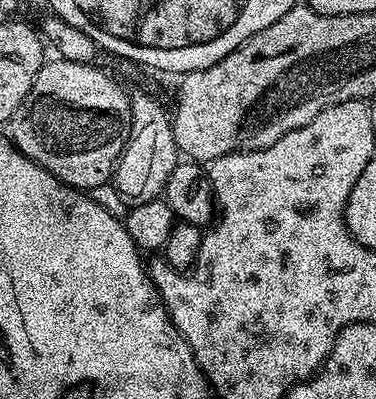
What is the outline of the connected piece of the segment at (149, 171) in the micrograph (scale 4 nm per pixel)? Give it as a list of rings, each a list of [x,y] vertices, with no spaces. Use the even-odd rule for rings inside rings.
[[[133,94],[131,98],[133,113],[133,133],[121,159],[117,161],[115,183],[117,190],[129,201],[129,204],[149,202],[164,191],[171,172],[179,161],[177,141],[173,135],[173,123],[170,115],[161,111],[161,106],[149,94]]]

